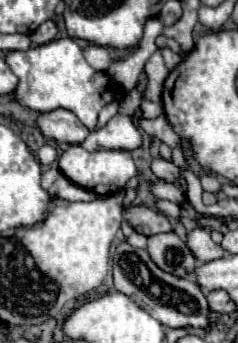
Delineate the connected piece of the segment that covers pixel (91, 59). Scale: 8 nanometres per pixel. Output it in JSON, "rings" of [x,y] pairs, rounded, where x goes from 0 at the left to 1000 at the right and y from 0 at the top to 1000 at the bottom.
{"rings":[[[370,134],[353,140],[353,163],[370,175],[370,187],[403,204],[445,204],[471,181],[471,169],[454,163],[454,146],[429,134]]]}

